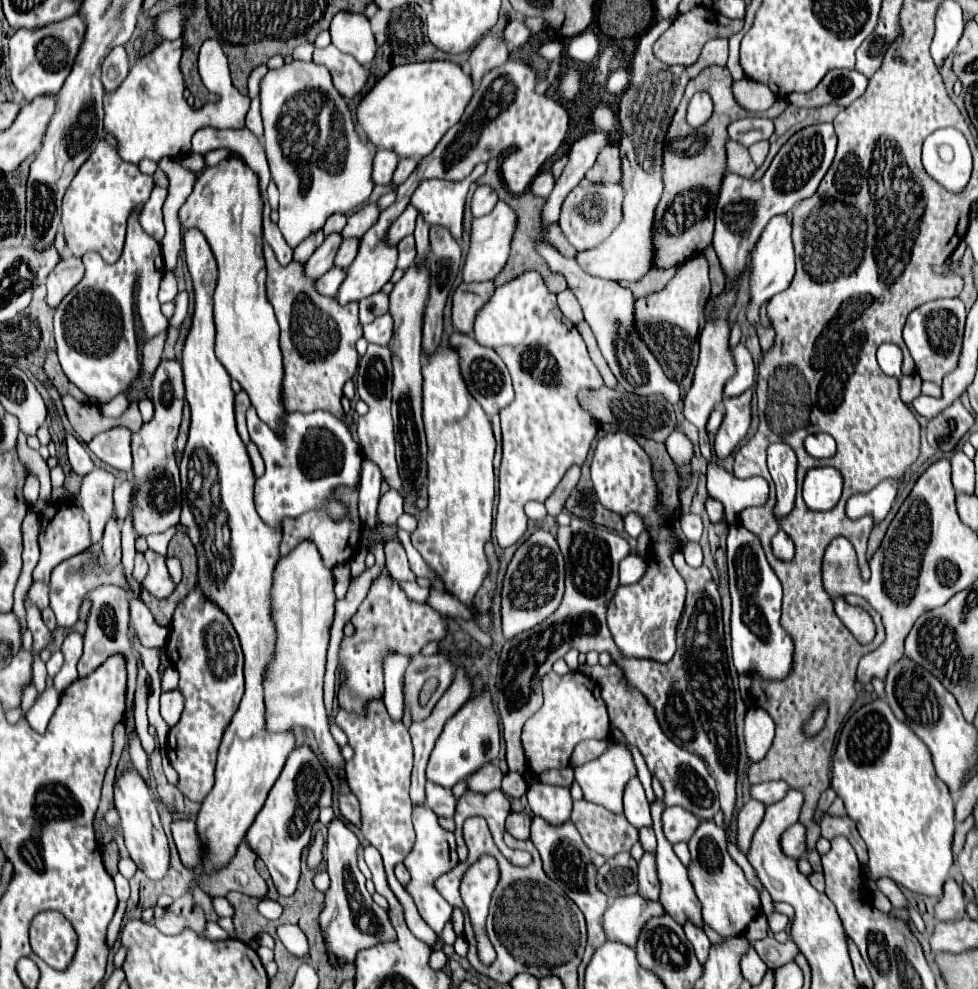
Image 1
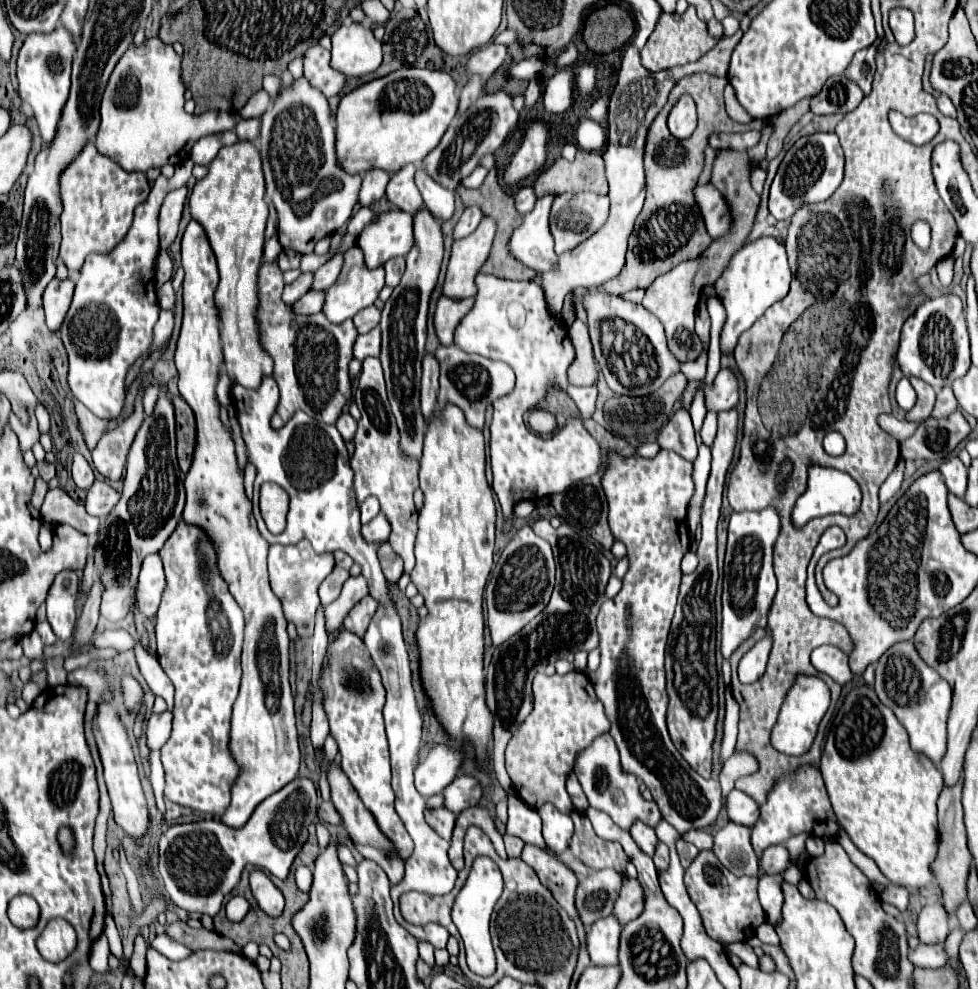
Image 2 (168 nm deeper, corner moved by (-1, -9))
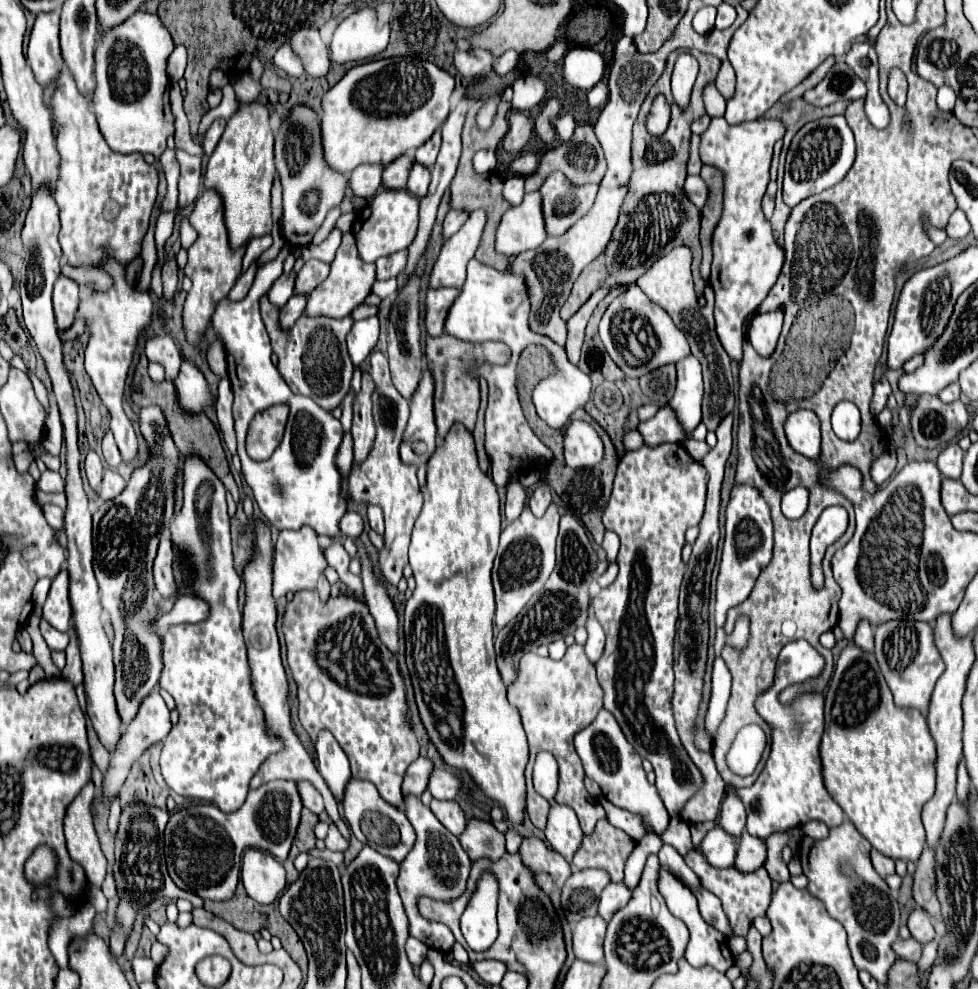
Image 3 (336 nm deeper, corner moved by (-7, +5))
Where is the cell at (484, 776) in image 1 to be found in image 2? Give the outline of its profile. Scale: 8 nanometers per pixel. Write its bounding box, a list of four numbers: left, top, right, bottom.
[442,776,482,814]

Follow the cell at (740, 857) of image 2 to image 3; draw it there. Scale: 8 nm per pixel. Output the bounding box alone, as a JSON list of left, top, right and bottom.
[700,824,738,868]

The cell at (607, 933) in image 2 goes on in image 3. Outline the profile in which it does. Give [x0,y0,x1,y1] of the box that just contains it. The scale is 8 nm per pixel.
[574,916,608,964]

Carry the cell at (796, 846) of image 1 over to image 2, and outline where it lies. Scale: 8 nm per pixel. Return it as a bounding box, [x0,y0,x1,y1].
[760,846,788,874]

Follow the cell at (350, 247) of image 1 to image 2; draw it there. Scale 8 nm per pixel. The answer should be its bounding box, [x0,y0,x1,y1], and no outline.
[310,254,342,290]

